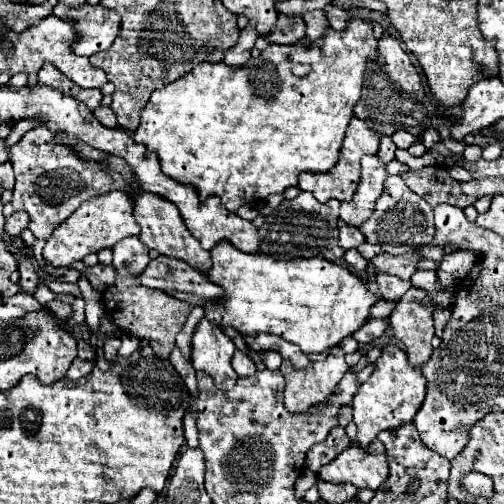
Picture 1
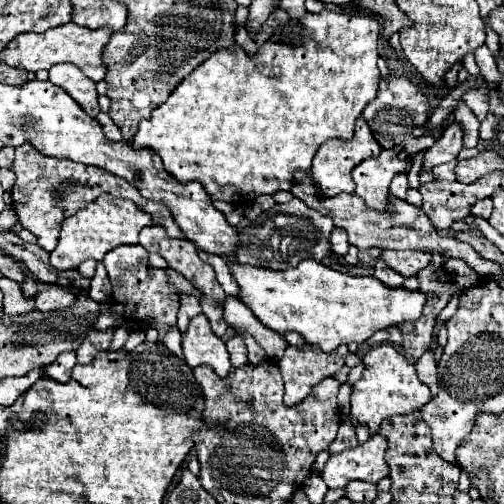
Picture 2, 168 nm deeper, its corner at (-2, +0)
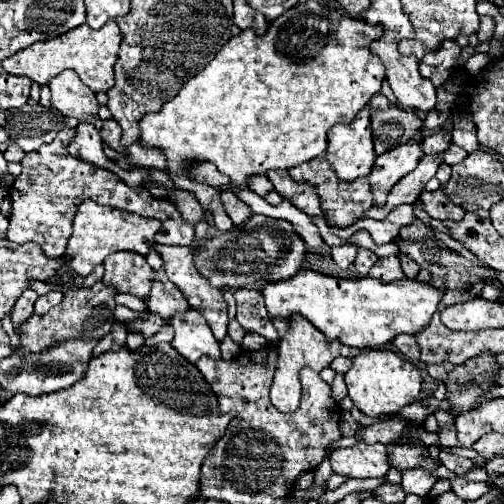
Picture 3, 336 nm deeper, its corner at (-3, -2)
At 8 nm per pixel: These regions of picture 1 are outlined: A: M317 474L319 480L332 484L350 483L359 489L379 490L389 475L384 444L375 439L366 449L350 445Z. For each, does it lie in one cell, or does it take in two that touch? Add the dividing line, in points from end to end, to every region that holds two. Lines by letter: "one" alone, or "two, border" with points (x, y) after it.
A: one

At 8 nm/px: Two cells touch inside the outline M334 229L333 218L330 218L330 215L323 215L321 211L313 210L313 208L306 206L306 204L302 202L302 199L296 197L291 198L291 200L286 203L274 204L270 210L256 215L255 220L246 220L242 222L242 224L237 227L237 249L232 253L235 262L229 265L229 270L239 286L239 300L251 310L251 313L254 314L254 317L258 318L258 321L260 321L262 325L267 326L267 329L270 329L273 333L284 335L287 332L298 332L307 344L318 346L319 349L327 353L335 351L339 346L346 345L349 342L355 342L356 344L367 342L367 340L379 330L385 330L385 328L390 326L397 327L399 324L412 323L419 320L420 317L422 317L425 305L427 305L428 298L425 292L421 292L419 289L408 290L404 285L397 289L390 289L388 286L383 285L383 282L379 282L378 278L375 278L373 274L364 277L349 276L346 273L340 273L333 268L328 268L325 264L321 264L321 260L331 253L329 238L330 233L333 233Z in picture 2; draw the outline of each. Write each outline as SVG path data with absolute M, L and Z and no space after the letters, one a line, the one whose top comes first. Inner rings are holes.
M294 197L289 202L274 204L270 210L256 215L255 220L242 222L237 227L237 249L232 254L235 263L241 265L285 271L305 259L321 262L326 258L331 253L329 238L334 229L330 215L323 215Z
M312 259L300 261L298 266L285 271L235 262L229 265L229 270L239 286L239 300L251 310L262 325L267 326L267 329L273 333L281 335L298 332L307 344L318 346L327 353L349 342L356 344L367 342L379 330L385 330L390 326L397 327L399 324L416 322L422 317L428 300L427 294L419 289L408 290L404 285L397 289L390 289L383 285L383 282L379 282L373 274L364 277L349 276Z

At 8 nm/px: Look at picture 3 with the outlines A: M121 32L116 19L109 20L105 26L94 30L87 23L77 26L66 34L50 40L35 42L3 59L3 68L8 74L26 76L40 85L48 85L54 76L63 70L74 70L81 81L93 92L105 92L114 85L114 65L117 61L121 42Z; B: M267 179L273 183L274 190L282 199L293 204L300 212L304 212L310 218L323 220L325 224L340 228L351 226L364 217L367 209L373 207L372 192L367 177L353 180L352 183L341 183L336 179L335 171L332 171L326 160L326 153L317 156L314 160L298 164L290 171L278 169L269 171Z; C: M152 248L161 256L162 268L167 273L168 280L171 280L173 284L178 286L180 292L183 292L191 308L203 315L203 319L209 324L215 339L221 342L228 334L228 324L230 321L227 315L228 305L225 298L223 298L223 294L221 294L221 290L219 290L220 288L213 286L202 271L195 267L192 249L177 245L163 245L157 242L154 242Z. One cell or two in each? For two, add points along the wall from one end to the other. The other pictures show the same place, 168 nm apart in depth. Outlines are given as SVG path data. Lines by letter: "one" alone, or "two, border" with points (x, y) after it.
A: one
B: two, border (290, 171), (294, 179), (307, 180), (314, 186), (330, 224)
C: one

